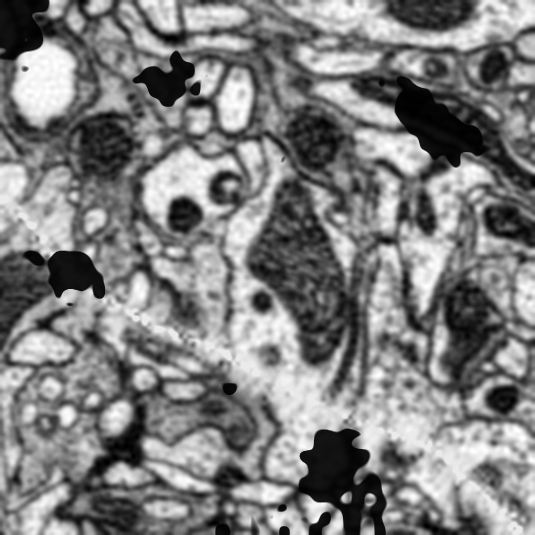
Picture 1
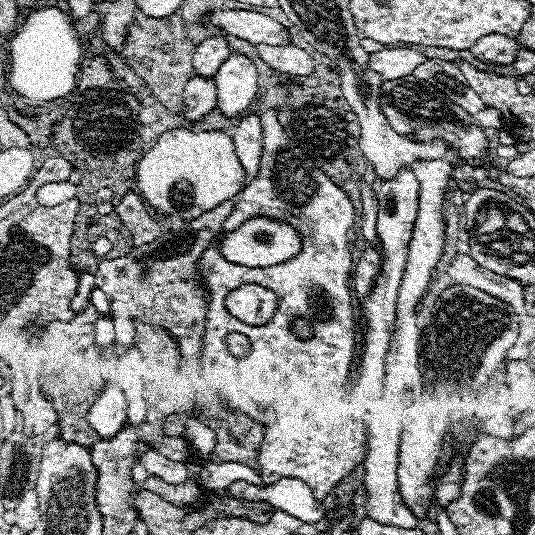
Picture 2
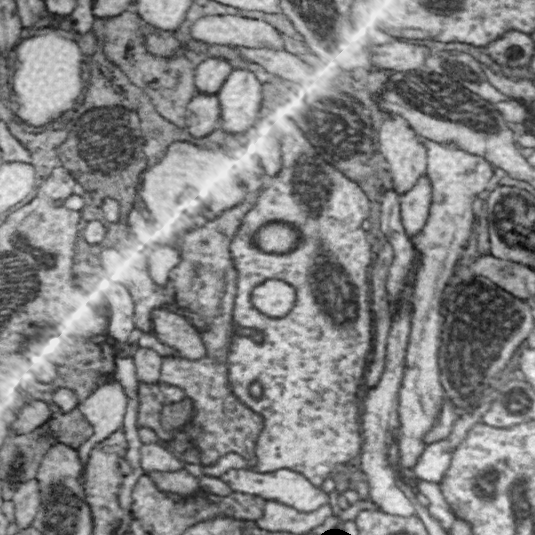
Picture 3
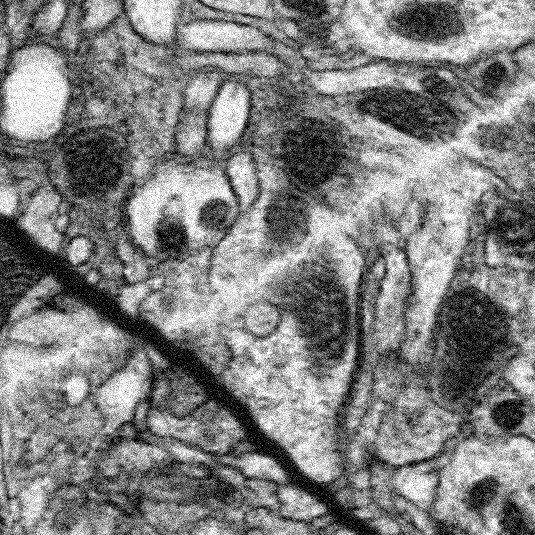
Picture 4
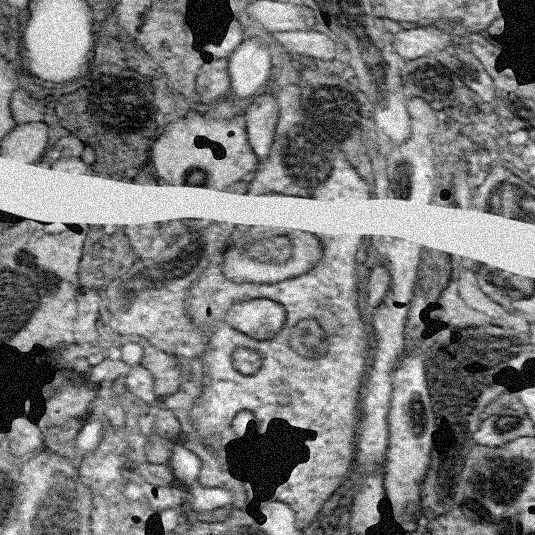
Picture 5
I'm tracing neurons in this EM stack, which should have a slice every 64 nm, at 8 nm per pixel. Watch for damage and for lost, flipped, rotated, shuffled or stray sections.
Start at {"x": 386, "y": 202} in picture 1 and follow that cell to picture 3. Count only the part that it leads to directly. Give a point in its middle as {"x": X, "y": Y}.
{"x": 406, "y": 154}

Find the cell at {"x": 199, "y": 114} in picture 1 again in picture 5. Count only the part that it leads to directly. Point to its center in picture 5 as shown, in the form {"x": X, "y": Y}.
{"x": 213, "y": 78}

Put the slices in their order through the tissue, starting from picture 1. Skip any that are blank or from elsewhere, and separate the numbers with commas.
1, 4, 3, 2, 5

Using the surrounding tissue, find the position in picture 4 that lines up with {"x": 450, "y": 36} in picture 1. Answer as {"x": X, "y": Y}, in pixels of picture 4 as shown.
{"x": 448, "y": 51}

